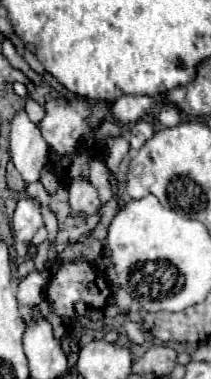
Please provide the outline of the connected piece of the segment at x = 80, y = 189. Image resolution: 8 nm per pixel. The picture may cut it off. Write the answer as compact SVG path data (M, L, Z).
M74 178L70 180L70 208L72 212L84 212L84 214L96 214L100 210L102 202L98 198L98 190L88 178Z

